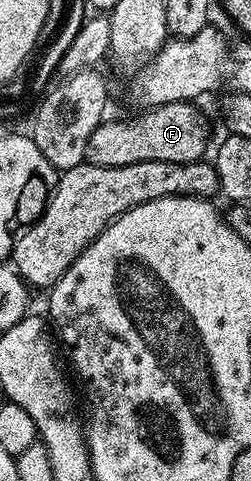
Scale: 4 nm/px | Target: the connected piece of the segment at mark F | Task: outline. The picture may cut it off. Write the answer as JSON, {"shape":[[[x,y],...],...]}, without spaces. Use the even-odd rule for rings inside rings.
{"shape":[[[194,102],[154,106],[142,117],[125,121],[104,120],[89,137],[85,163],[95,166],[131,166],[137,162],[187,163],[200,161],[206,156],[209,125]]]}

